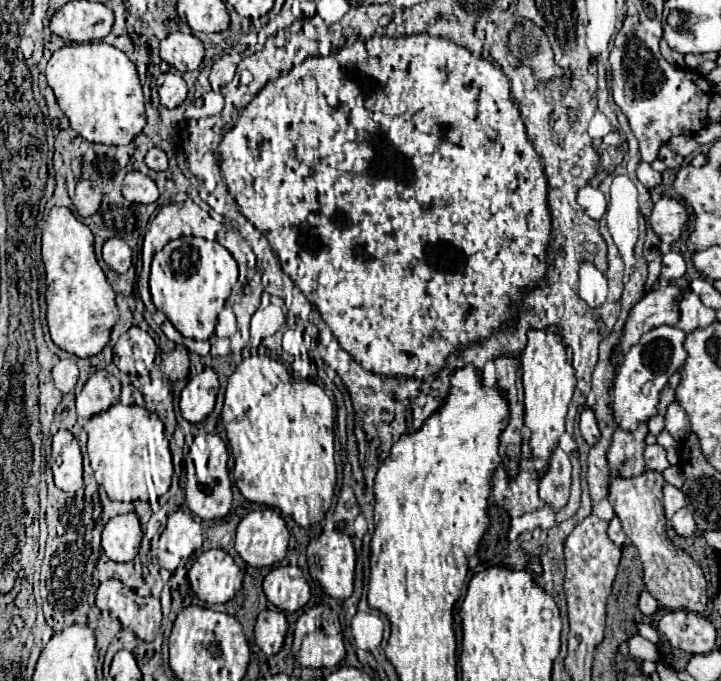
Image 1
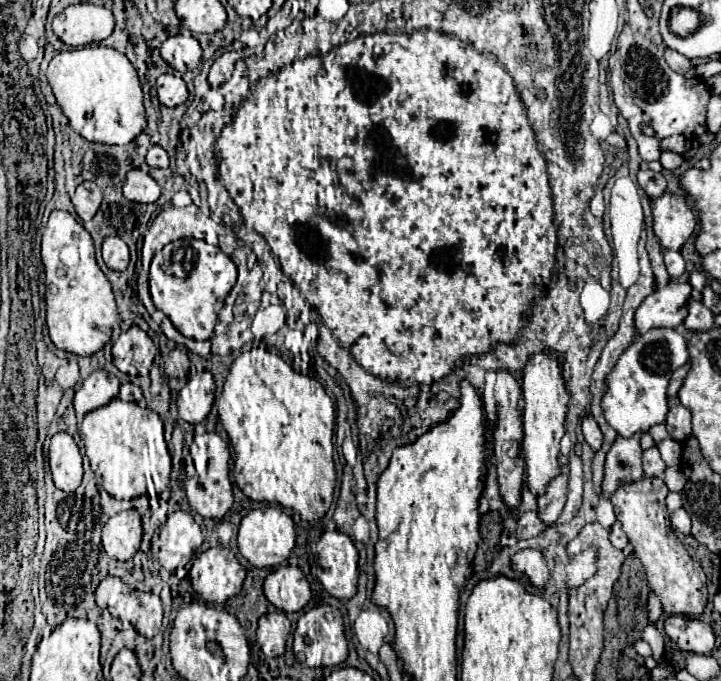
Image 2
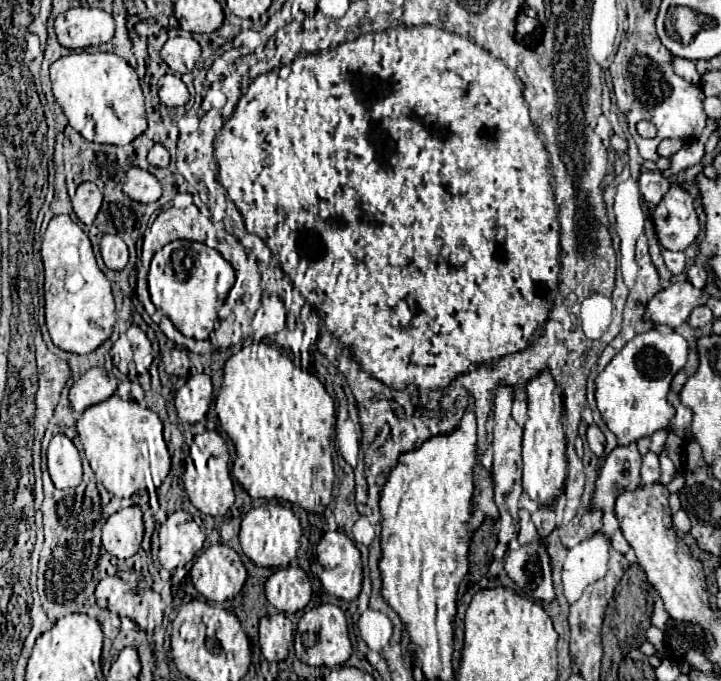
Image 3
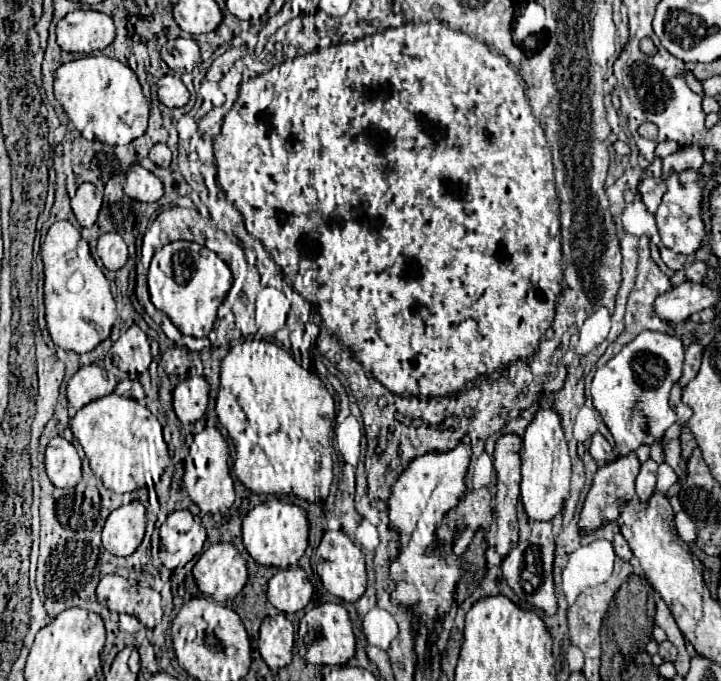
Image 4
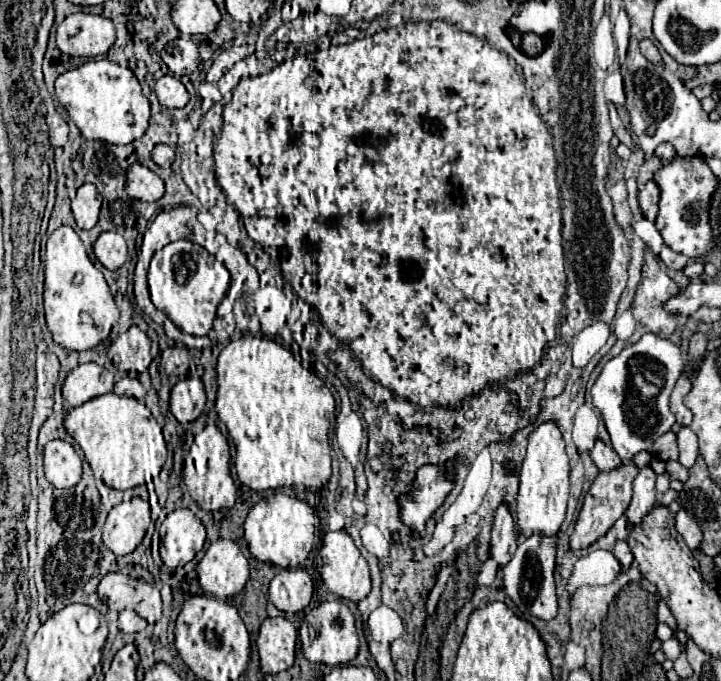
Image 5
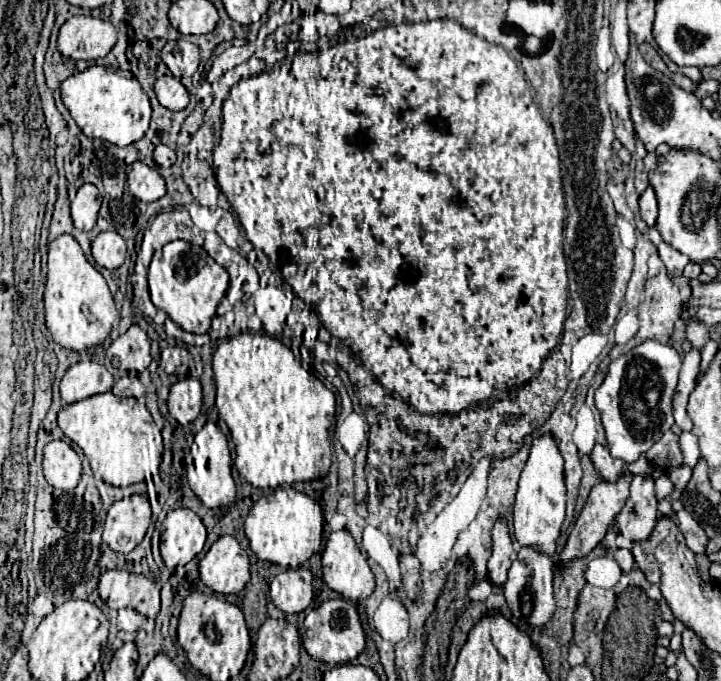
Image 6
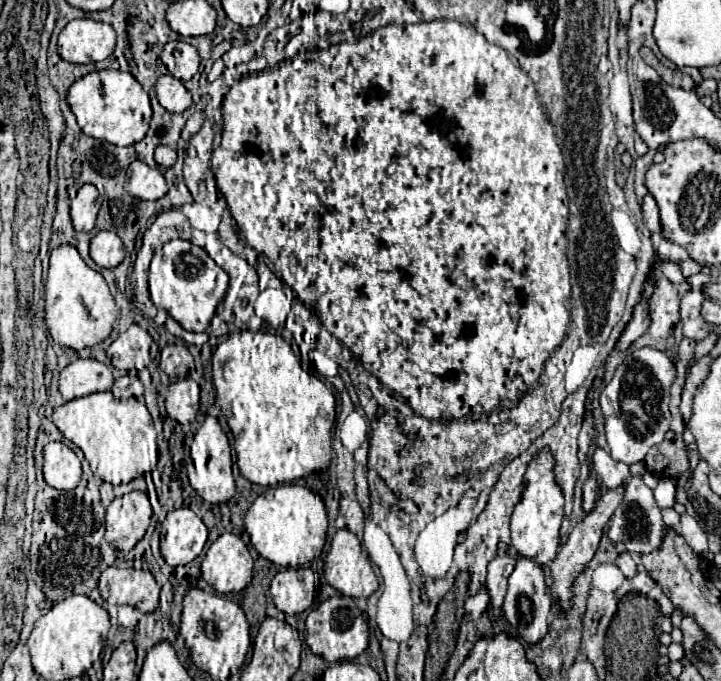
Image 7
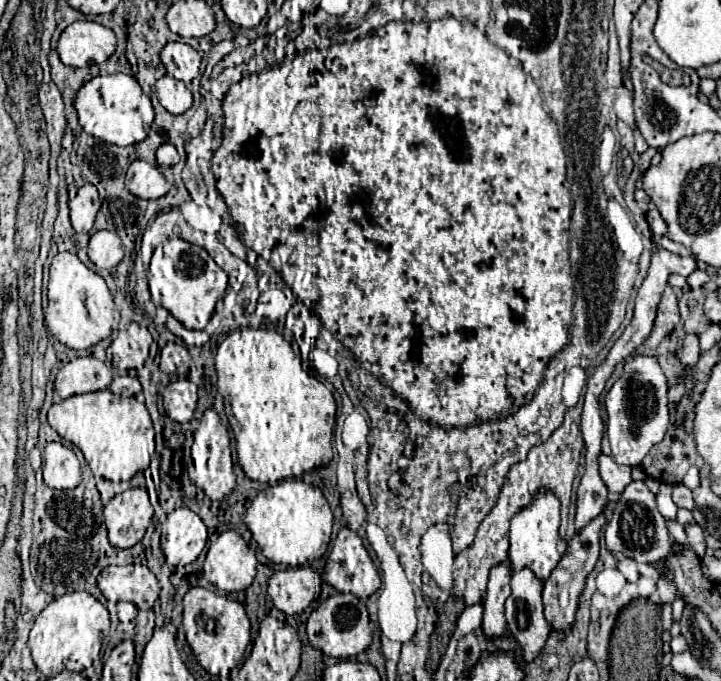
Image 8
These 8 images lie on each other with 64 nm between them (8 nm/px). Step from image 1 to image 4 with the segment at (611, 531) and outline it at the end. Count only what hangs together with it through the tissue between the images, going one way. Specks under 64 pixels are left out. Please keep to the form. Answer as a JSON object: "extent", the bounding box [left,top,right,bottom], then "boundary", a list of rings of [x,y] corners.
{"extent":[612,534,632,562],"boundary":[[[616,534],[616,536],[614,536],[612,546],[614,546],[614,552],[616,552],[616,556],[618,556],[620,560],[626,560],[626,562],[628,562],[628,560],[632,558],[632,550],[628,548],[628,542],[624,540],[622,534]]]}

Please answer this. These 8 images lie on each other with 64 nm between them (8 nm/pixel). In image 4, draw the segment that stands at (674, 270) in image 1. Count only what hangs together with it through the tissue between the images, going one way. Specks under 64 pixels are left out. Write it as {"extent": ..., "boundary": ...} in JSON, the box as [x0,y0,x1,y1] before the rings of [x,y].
{"extent":[660,248,686,272],"boundary":[[[660,248],[660,256],[662,256],[664,264],[666,264],[668,268],[676,270],[676,272],[682,270],[684,264],[686,264],[686,256],[684,256],[684,254],[676,254],[676,252],[668,250],[668,248]]]}

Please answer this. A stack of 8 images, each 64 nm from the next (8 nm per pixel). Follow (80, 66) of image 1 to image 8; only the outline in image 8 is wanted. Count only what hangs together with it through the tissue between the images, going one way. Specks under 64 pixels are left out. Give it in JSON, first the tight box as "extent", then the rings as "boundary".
{"extent":[76,74,154,146],"boundary":[[[104,74],[84,84],[76,96],[80,126],[94,138],[116,146],[130,146],[146,140],[154,122],[154,108],[148,94],[128,74]]]}

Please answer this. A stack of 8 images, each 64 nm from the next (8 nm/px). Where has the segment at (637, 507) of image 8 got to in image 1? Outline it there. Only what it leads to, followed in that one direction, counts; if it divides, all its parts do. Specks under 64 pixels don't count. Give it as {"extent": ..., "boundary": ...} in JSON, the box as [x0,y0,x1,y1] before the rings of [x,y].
{"extent":[644,444,670,472],"boundary":[[[658,444],[646,446],[646,450],[644,450],[644,462],[646,462],[646,468],[654,470],[654,472],[664,472],[670,466],[668,460],[666,460],[664,448],[660,448]]]}

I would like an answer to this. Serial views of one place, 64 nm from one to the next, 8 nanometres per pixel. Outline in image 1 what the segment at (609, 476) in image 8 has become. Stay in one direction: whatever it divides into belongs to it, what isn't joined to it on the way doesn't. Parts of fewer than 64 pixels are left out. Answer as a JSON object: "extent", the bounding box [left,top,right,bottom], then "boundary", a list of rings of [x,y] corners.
{"extent":[580,408,600,446],"boundary":[[[586,408],[582,414],[580,414],[580,432],[584,436],[584,440],[588,442],[588,446],[594,446],[598,440],[600,440],[600,430],[596,426],[596,420],[594,420],[594,412],[590,408]]]}

